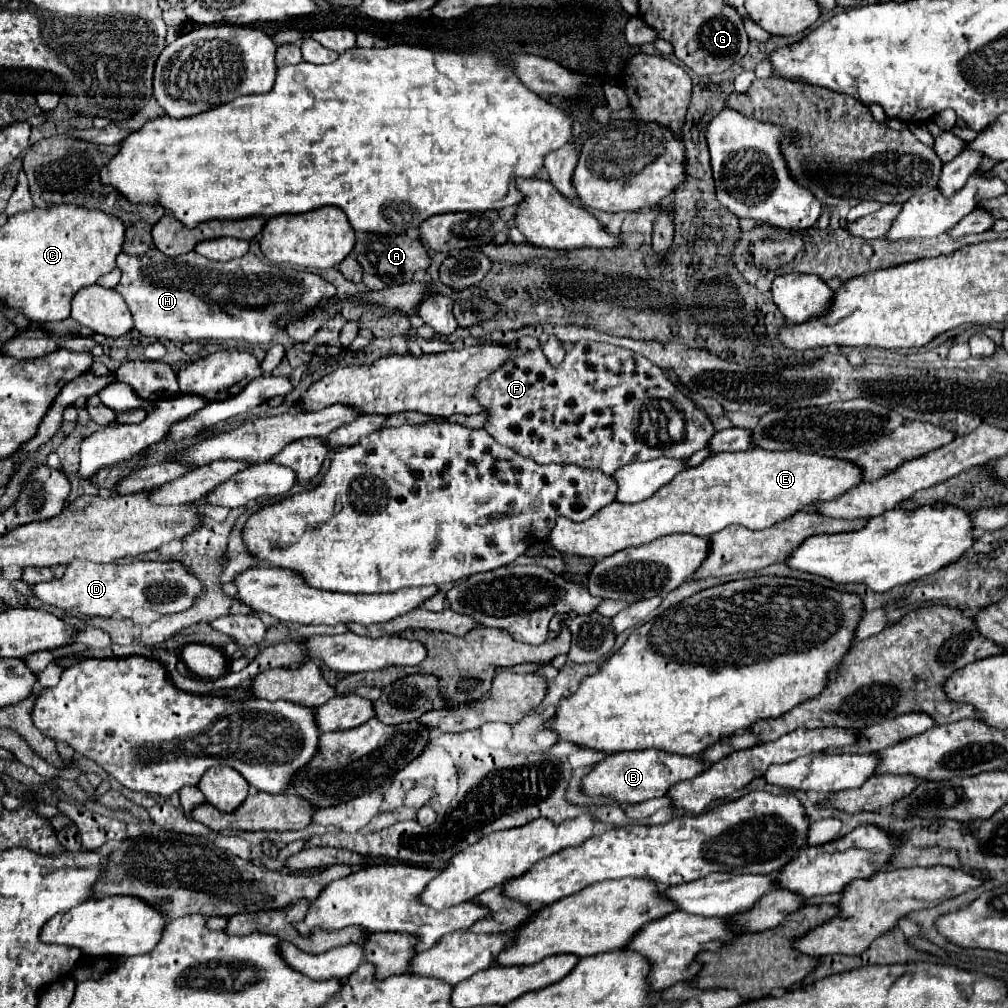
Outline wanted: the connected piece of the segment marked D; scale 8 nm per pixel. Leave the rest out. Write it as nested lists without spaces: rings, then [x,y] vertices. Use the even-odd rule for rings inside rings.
[[[75,561],[71,567],[67,567],[65,575],[59,581],[49,581],[49,583],[35,583],[31,587],[31,593],[35,599],[41,599],[43,603],[55,605],[67,613],[73,615],[99,615],[99,617],[123,617],[129,619],[133,617],[135,609],[151,609],[155,613],[167,615],[167,613],[179,613],[191,607],[193,599],[199,597],[203,589],[203,583],[193,577],[187,567],[175,561],[131,561],[131,563],[83,563]]]

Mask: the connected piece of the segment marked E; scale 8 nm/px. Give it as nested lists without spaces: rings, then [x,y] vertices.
[[[759,447],[741,453],[719,453],[707,457],[693,469],[681,471],[649,499],[633,505],[605,505],[581,523],[559,517],[545,541],[563,555],[603,559],[673,533],[711,537],[727,525],[765,529],[809,507],[813,501],[843,495],[843,491],[855,487],[855,483],[861,483],[857,467],[841,459],[803,455],[799,451],[759,451]]]

